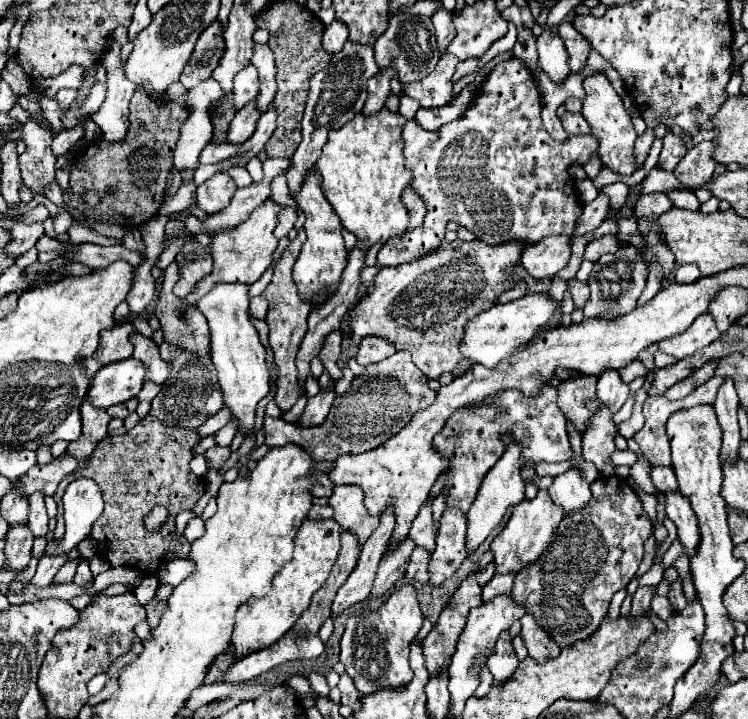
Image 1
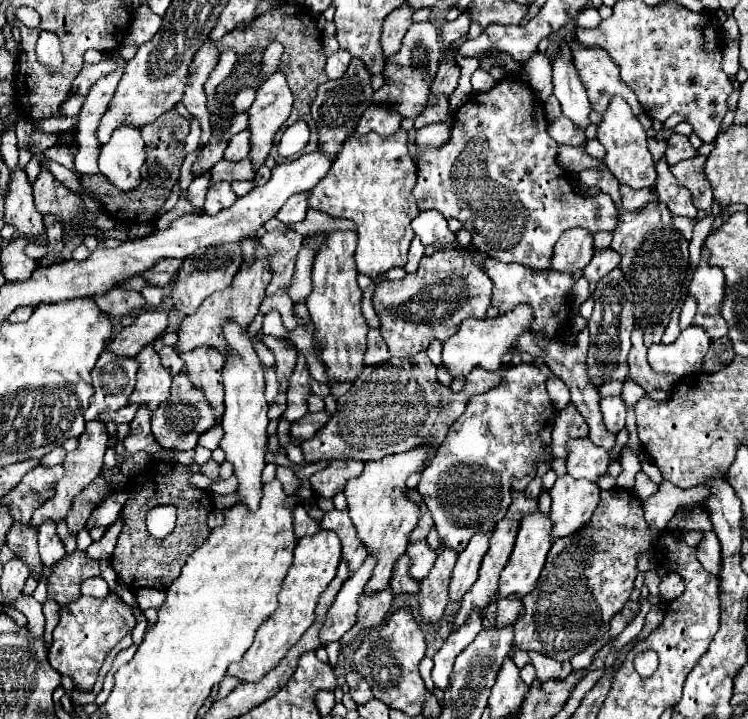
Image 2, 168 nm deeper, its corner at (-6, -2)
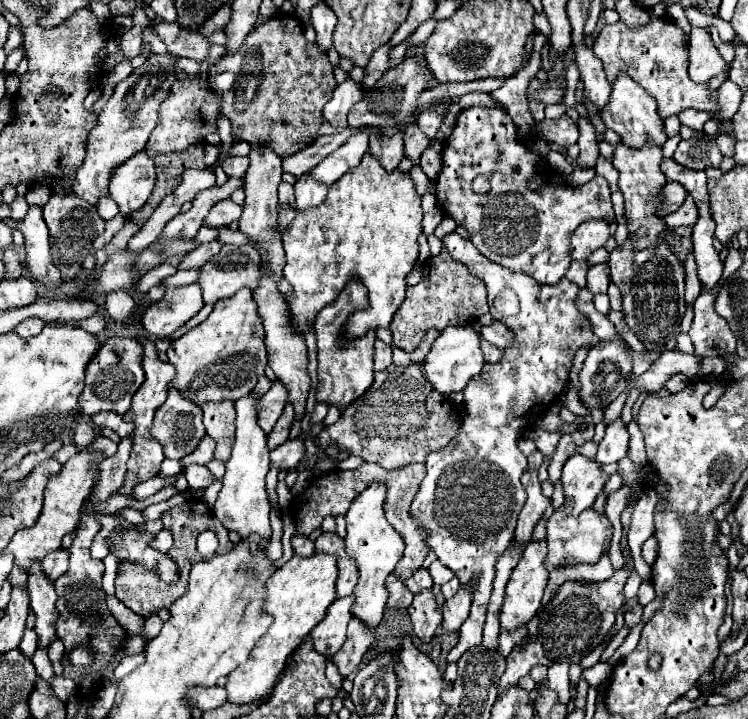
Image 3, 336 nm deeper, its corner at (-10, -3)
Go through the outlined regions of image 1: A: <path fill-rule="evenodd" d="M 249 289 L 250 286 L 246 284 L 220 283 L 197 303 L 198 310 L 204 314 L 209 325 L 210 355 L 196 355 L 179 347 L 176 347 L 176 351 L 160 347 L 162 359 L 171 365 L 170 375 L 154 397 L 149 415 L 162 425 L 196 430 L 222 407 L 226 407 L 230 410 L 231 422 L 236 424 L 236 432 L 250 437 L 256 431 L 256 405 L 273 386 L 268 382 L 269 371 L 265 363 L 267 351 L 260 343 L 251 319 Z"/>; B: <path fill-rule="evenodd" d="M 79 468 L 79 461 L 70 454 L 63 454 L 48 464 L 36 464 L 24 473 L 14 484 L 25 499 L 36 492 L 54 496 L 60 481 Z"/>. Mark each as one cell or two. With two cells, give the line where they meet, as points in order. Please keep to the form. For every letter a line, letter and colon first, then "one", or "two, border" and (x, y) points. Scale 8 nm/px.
A: two, border (210, 355), (216, 372), (217, 384), (223, 398), (223, 406)
B: one

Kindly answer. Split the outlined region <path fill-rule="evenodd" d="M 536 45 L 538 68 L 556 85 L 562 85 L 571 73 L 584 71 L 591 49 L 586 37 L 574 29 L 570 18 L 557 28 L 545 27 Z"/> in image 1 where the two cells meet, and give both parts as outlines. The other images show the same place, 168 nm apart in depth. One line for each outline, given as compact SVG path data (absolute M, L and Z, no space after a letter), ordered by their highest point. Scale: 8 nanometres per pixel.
M570 18L563 21L557 27L557 33L562 38L563 44L567 49L569 66L572 73L584 71L586 62L588 61L588 55L590 55L591 44L589 41L581 33L578 33L577 29L574 29Z
M545 27L542 35L537 38L536 45L539 53L538 68L548 75L552 83L562 85L572 71L567 49L557 33L557 28Z

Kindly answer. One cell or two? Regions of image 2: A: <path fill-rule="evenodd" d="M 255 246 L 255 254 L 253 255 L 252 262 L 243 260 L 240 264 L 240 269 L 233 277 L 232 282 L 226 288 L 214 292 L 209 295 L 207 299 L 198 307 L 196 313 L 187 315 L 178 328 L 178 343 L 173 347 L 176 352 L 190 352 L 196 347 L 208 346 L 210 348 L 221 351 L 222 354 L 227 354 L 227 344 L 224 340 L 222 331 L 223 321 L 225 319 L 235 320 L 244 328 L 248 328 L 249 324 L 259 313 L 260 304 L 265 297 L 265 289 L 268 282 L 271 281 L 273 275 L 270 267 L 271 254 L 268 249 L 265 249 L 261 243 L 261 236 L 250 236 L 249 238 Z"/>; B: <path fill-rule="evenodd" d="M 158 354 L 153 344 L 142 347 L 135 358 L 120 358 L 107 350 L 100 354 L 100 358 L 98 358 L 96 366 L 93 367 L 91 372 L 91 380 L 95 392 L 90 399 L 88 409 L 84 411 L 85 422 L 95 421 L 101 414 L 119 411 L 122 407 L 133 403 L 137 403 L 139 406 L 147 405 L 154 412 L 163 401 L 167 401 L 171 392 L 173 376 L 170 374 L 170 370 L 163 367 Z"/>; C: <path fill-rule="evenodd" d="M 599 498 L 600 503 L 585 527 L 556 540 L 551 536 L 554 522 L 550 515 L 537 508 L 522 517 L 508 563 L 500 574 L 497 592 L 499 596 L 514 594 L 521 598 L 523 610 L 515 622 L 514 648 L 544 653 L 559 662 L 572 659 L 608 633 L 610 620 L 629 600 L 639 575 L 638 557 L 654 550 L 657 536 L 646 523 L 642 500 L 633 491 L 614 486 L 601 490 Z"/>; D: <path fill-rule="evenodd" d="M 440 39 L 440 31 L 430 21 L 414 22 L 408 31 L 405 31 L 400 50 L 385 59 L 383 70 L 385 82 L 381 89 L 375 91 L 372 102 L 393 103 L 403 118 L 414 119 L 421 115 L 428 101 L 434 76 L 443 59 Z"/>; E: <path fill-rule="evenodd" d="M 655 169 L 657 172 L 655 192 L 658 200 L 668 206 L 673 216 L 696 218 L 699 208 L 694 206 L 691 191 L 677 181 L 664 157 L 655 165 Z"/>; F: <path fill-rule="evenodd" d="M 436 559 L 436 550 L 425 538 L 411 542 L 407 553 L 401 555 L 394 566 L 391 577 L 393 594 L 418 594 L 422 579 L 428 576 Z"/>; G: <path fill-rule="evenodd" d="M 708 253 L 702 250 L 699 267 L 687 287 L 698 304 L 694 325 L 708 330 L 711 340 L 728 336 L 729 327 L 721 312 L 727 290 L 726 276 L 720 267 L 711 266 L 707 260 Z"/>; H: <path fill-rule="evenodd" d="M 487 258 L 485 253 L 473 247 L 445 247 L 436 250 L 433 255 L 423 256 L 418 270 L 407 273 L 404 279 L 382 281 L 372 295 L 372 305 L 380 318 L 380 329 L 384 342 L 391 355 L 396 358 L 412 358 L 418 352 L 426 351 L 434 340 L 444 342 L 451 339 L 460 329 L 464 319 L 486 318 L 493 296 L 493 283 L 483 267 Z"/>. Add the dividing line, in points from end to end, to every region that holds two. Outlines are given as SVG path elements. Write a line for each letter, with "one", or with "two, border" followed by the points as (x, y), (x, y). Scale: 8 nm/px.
A: one
B: two, border (135, 358), (138, 364), (138, 372), (133, 389), (127, 399), (129, 403)
C: two, border (553, 540), (547, 551), (535, 586), (520, 597)
D: one
E: one
F: two, border (407, 552), (411, 561), (409, 572), (420, 582)
G: one
H: one

